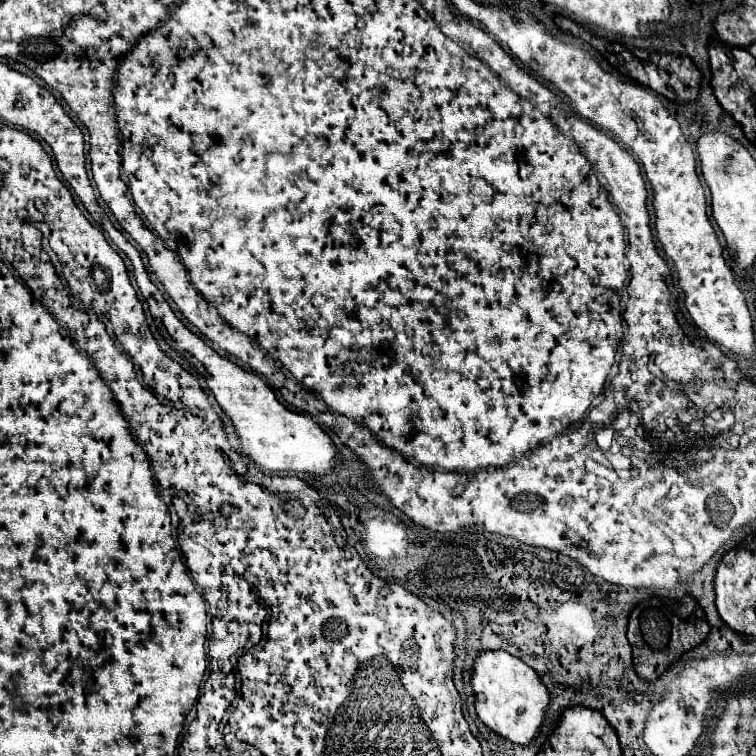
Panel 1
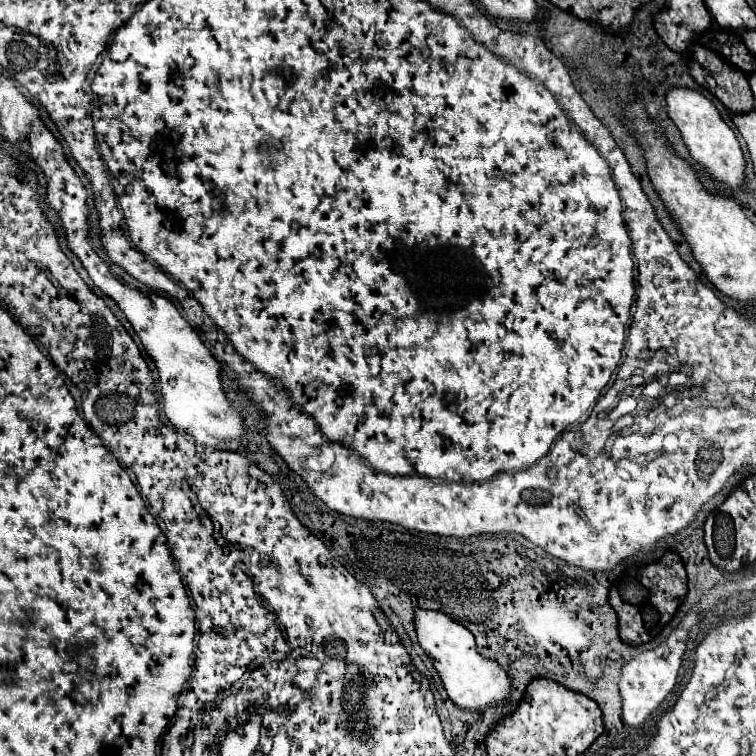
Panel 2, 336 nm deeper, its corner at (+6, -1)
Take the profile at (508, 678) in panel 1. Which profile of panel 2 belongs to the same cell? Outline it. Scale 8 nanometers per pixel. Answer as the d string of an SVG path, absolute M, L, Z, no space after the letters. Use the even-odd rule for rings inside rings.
M416 610L414 624L420 646L434 660L434 668L438 670L450 700L458 708L468 712L484 712L486 708L498 706L510 698L512 690L510 674L496 660L484 658L476 650L474 636L468 628L464 628L462 624L454 622L452 618L440 612L430 612L430 610Z

